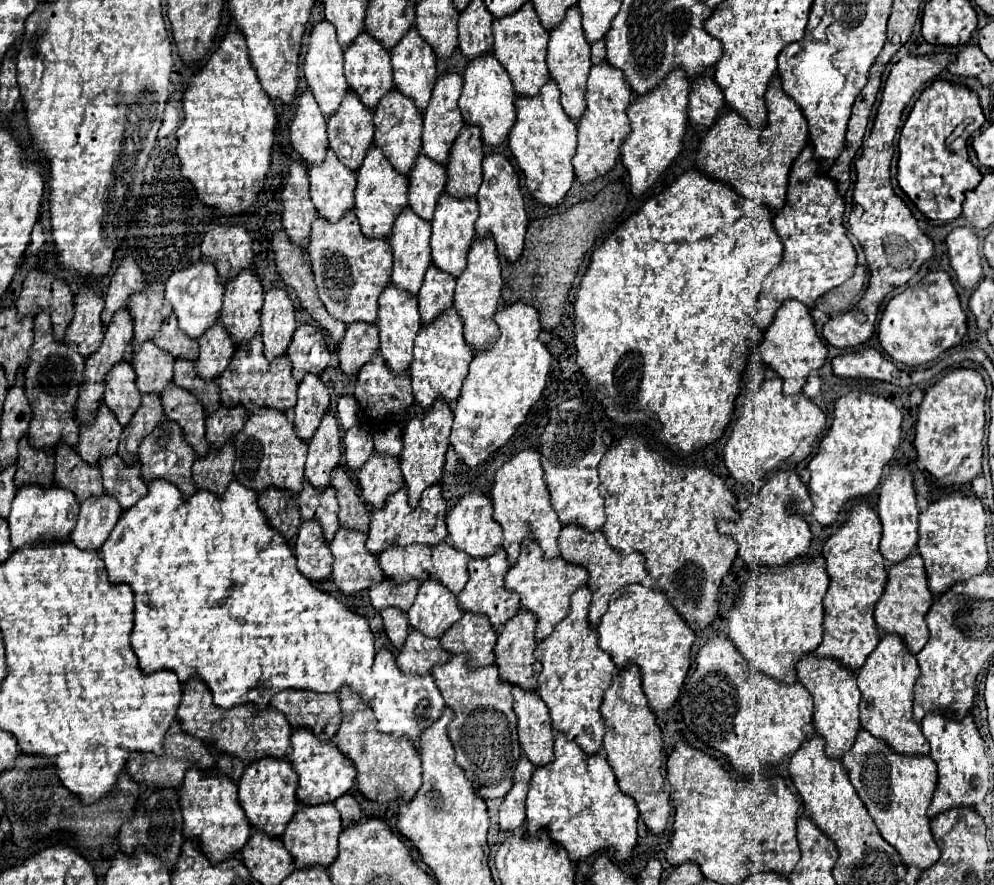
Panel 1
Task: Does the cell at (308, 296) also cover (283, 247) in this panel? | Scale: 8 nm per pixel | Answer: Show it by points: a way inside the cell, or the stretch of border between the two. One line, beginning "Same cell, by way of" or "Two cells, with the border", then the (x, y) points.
Same cell, by way of (306, 284)

